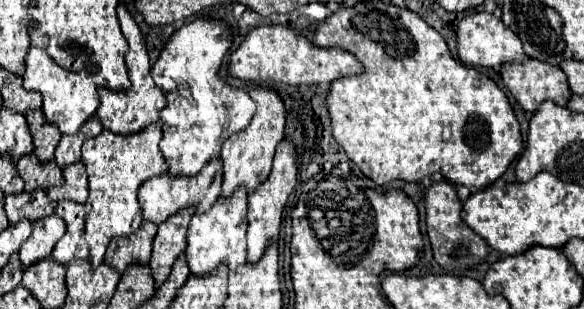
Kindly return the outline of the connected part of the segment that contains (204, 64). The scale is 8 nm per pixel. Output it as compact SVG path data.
M197 18L181 26L167 40L151 68L153 80L167 96L167 106L161 112L163 140L159 146L169 162L171 174L193 176L199 172L221 150L221 144L231 134L243 130L255 114L255 102L249 94L229 86L219 76L221 62L231 44L233 34L229 24L213 18Z

